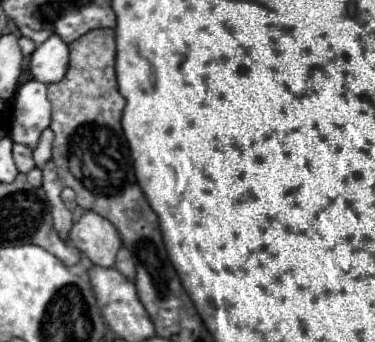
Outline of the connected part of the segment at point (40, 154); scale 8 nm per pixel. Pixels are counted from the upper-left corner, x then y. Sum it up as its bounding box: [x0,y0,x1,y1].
[33,128,53,168]

